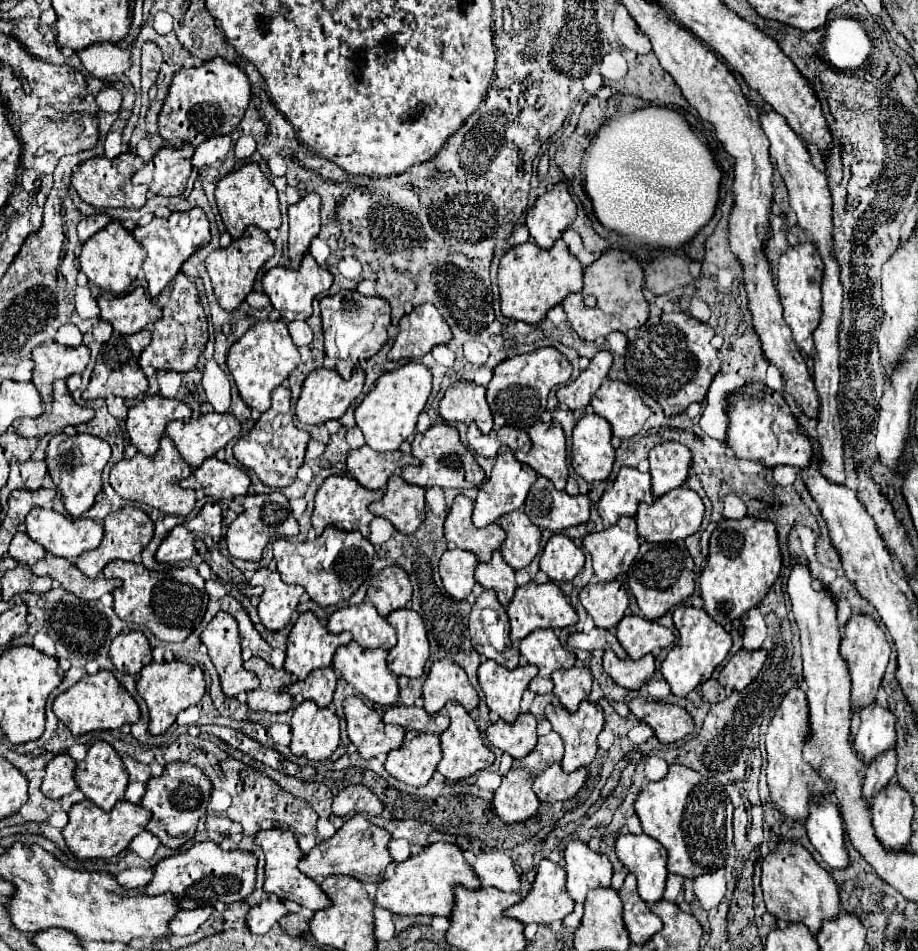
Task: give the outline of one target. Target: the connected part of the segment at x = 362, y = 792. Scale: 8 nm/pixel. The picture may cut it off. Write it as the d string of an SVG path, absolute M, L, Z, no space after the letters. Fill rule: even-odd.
M354 784L344 788L332 804L332 812L336 816L346 816L346 814L364 814L364 816L378 816L382 814L384 806L380 806L382 802L378 800L376 794L372 794L366 786Z

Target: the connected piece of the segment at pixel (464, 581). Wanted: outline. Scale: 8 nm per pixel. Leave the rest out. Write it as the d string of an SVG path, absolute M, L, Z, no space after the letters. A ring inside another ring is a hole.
M458 548L446 550L438 564L446 592L458 600L466 598L472 592L472 586L476 584L474 580L476 566L478 566L478 558L474 558L474 554Z

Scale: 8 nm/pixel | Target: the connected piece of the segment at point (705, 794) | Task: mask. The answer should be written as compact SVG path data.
M670 764L668 774L658 782L648 782L636 802L636 814L642 824L642 832L656 838L668 850L668 872L680 874L684 878L696 878L700 874L724 868L728 848L732 846L732 802L722 784L706 778L686 766Z

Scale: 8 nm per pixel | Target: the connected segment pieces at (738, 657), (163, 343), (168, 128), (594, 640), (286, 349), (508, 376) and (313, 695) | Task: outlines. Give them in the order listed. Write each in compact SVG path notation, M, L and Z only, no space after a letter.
M740 650L738 654L734 654L730 658L730 662L722 668L722 672L718 674L718 682L724 688L732 688L732 690L744 690L762 670L766 662L766 650Z
M182 272L176 274L174 286L172 286L172 296L168 304L162 310L162 318L154 322L152 330L152 340L150 344L142 350L140 354L140 366L152 366L156 370L176 370L176 372L188 372L198 364L198 358L202 356L206 342L208 342L208 324L206 324L206 314L200 304L196 286L190 278L186 278Z
M214 58L198 68L182 68L172 80L170 92L158 118L160 136L172 146L184 146L184 142L198 146L208 138L230 134L240 124L248 102L250 82L246 72L236 64Z
M594 628L594 630L588 632L588 634L584 634L584 632L576 632L576 634L572 634L572 636L568 638L568 644L570 644L572 648L590 650L590 652L592 652L594 648L602 648L602 650L610 648L610 650L616 652L618 658L622 658L622 660L628 658L626 652L624 652L624 648L620 646L618 638L616 638L612 632L608 632L608 630L600 630L600 628Z
M262 320L258 324L254 324L244 338L240 338L228 352L226 364L228 370L238 386L238 392L242 396L242 400L250 406L256 408L258 412L266 412L270 408L270 394L276 386L280 386L290 372L298 366L300 362L300 352L294 346L288 328L282 320L270 322L270 320Z
M538 348L530 354L512 356L500 362L494 368L490 384L486 386L488 406L494 416L494 428L514 426L520 430L528 430L530 426L534 426L540 420L542 412L546 410L548 392L556 384L566 384L570 376L572 376L572 364L556 348Z
M328 666L328 668L318 668L314 672L308 674L306 680L302 680L298 686L300 686L300 694L306 698L306 700L312 700L316 702L320 708L328 706L332 702L332 696L334 696L334 688L336 688L336 674L334 674L334 668Z

